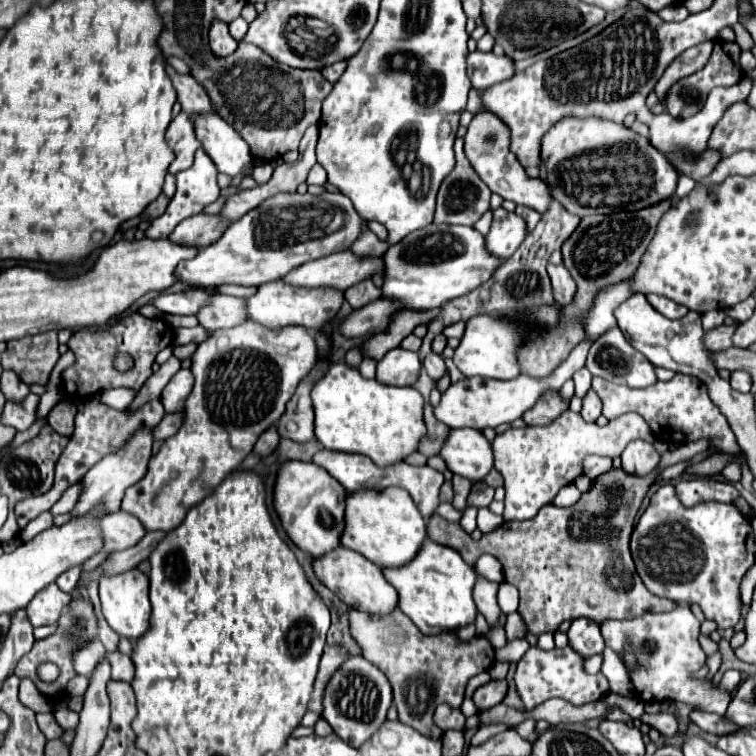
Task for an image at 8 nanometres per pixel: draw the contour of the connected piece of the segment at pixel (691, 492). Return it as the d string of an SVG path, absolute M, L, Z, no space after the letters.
M711 477L681 479L675 485L675 493L685 507L693 507L693 505L705 503L705 501L731 503L735 497L739 497L739 491L731 483L717 481Z

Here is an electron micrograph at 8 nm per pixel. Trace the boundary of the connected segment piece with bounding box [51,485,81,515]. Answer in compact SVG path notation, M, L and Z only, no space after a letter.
M73 485L71 489L65 491L65 495L51 507L51 515L61 515L61 513L69 513L77 501L77 495L81 493L79 485Z

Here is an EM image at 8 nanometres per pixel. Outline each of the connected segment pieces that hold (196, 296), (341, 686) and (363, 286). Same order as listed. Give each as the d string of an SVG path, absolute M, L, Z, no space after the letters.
M187 289L181 293L163 293L153 299L153 305L163 313L195 315L205 305L207 299L209 299L209 293L201 289Z
M357 655L345 661L331 677L323 697L323 719L333 727L347 745L361 747L383 725L389 705L393 703L393 691L389 679L365 657Z
M365 279L365 281L353 285L345 291L345 299L349 301L349 305L353 309L363 307L363 305L367 305L367 303L379 299L379 297L381 297L381 289L373 283L373 279Z

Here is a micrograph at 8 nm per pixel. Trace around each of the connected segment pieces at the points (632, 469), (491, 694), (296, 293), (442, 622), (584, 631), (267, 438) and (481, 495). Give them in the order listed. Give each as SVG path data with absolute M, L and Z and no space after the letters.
M637 439L625 447L625 453L621 453L621 461L627 473L647 475L657 467L659 453L647 441Z
M489 681L473 693L473 703L477 705L479 711L485 711L499 705L505 693L507 693L507 681Z
M271 281L263 283L257 287L257 293L249 299L245 299L245 311L247 319L253 323L259 323L267 329L279 329L279 327L289 327L289 325L301 325L305 329L317 329L323 323L331 321L339 307L343 303L343 293L331 287L321 287L321 289L305 289L305 287L291 287L283 281Z
M425 541L409 565L401 569L383 569L383 575L399 593L401 611L411 617L421 633L437 635L443 631L459 631L461 627L475 623L477 607L473 599L473 587L477 573L451 547L437 545L435 541Z
M585 617L573 619L567 635L569 635L569 645L579 655L583 655L585 659L595 655L595 653L601 653L603 647L605 647L601 631L599 631L599 625L595 621L585 619Z
M271 425L265 433L261 433L259 441L255 443L255 451L257 451L261 457L267 457L269 453L275 451L275 447L279 445L279 439L281 439L281 435L277 433L277 427Z
M475 483L471 489L471 495L469 495L469 505L487 507L493 501L493 493L495 493L495 489L489 487L487 483Z

